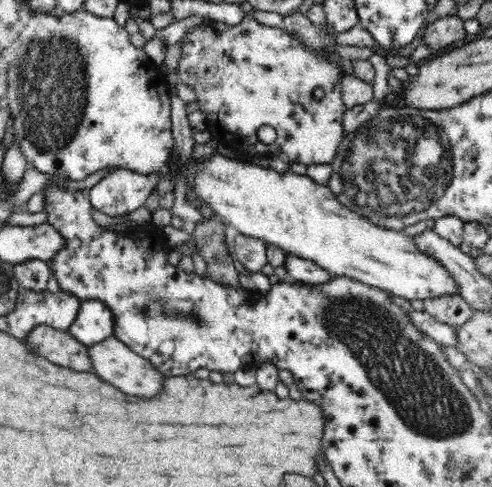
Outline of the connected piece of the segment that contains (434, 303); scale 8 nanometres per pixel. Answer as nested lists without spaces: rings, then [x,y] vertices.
[[[460,294],[440,296],[440,298],[426,298],[422,300],[424,311],[434,319],[444,324],[458,328],[472,315],[473,309]]]

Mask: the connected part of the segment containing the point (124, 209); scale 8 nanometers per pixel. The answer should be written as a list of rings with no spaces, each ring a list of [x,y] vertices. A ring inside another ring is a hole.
[[[116,168],[86,192],[96,210],[108,216],[124,216],[144,206],[158,180],[158,173],[140,174]]]

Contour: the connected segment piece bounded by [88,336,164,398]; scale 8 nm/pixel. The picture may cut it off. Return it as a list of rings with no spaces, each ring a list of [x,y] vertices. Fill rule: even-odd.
[[[108,337],[106,340],[88,347],[88,355],[90,355],[94,372],[98,376],[102,376],[106,382],[110,382],[112,386],[120,388],[124,394],[140,396],[140,398],[152,398],[152,396],[158,396],[162,392],[164,376],[154,368],[150,361],[132,352],[127,344],[124,344],[116,337]]]

